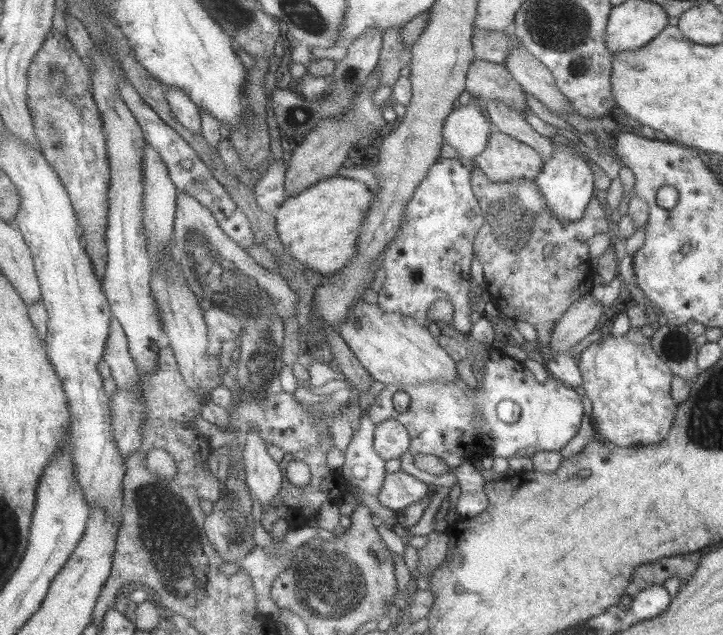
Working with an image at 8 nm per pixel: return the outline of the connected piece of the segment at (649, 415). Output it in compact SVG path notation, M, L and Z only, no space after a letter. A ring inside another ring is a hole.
M630 326L621 336L604 331L579 354L578 366L584 394L591 403L590 424L595 433L615 446L625 448L637 444L656 444L665 438L676 415L676 404L670 393L673 373L652 349L650 338L646 338L639 327Z

